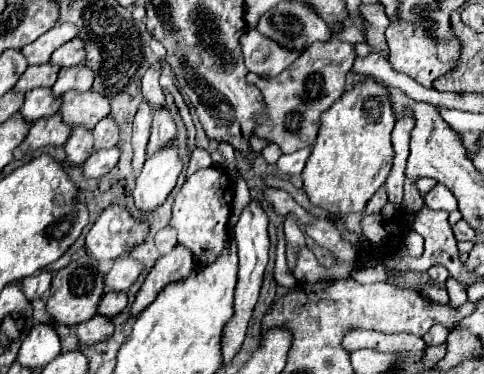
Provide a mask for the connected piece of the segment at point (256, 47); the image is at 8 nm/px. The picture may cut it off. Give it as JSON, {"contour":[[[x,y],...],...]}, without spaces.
{"contour":[[[248,30],[242,36],[242,52],[246,68],[260,76],[276,76],[298,58],[298,52],[280,48],[280,44],[274,44],[258,30]]]}

